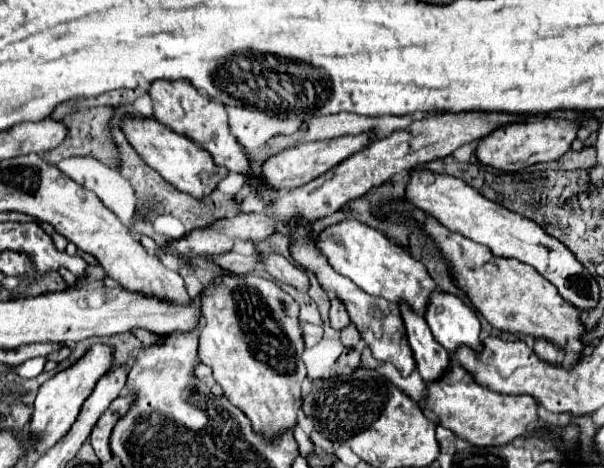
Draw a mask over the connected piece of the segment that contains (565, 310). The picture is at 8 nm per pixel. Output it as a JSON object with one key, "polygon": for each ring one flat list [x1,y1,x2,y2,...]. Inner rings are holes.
{"polygon":[[399,203,397,209,413,213,415,219,423,225,423,229,435,239,437,247,443,251,443,255,453,267,455,283,467,293,471,303,493,327,509,331,513,335,531,335,535,339,545,339,563,351,567,349,567,341,571,337,581,339,585,327,577,309,571,303,567,303,559,295,559,291,555,291,553,283,547,283,547,279,539,277,533,267,515,259,491,255,491,251,485,245,479,245,471,239,465,239,459,233,449,231,435,217,425,215,421,209,411,207,409,203]]}

